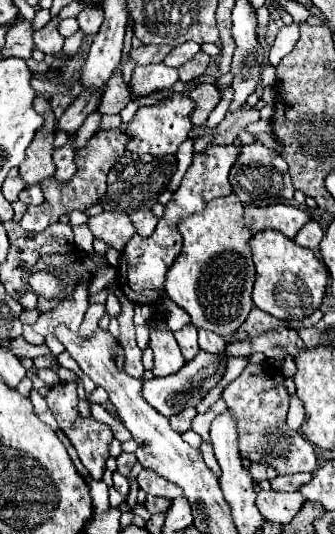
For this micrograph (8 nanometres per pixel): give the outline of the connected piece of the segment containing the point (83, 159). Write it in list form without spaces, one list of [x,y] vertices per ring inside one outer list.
[[[98,130],[84,148],[78,150],[76,154],[76,166],[78,166],[78,172],[66,182],[58,182],[54,176],[46,178],[40,186],[44,190],[44,202],[40,206],[32,206],[28,208],[28,212],[24,214],[20,226],[28,232],[42,232],[46,230],[50,224],[58,222],[60,216],[64,214],[70,214],[74,210],[80,210],[80,212],[86,212],[92,204],[96,204],[104,194],[106,194],[106,176],[108,176],[108,170],[112,168],[112,162],[122,158],[124,152],[126,152],[126,142],[128,142],[128,136],[122,132],[122,130]]]

